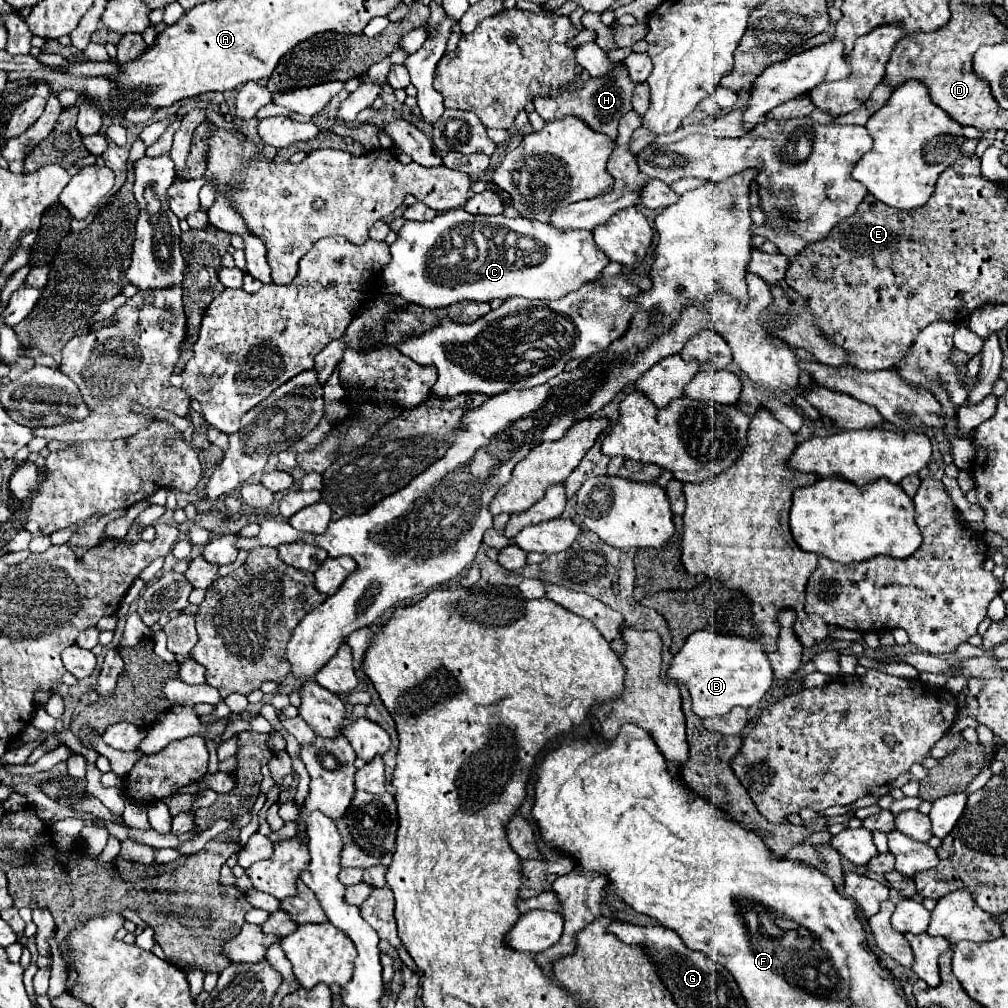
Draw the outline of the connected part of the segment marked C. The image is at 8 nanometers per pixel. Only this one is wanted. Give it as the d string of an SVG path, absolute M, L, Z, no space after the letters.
M452 209L452 211L446 211L446 213L438 213L432 221L408 221L400 229L396 243L390 245L390 253L392 253L392 261L382 271L386 293L396 293L396 295L400 295L402 299L406 299L410 303L416 303L416 305L422 305L422 307L428 307L428 309L448 307L450 303L456 303L456 301L462 301L462 299L468 299L468 301L492 301L492 299L510 299L510 297L558 299L558 297L562 297L562 295L566 295L570 291L576 291L580 285L584 285L588 281L594 281L600 275L600 271L610 263L610 259L596 247L590 231L554 231L554 227L548 227L548 223L540 223L536 219L528 221L524 217L508 219L504 215L498 215L498 217L496 215L494 217L472 215L472 213L466 213L462 209Z

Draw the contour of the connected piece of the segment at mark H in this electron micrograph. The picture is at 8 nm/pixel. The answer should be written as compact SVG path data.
M616 63L614 69L610 73L606 73L604 77L586 77L586 79L580 79L578 83L562 89L556 97L538 97L534 101L534 107L536 107L536 113L544 121L562 119L566 115L578 115L582 121L590 123L590 127L594 127L594 131L606 133L614 139L618 133L620 117L632 109L632 103L630 103L632 91L634 91L634 81L630 79L626 65Z

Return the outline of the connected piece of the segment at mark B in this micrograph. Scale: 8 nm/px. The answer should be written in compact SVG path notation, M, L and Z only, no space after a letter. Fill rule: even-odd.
M706 629L688 635L684 647L674 655L668 675L688 687L694 713L702 719L724 715L736 705L750 707L758 703L774 683L774 671L762 641L756 637L722 635Z

